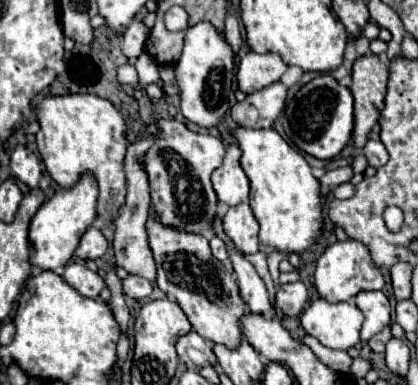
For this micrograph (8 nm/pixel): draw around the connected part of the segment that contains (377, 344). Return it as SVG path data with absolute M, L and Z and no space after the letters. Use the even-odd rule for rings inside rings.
M385 327L381 333L377 333L377 335L373 335L369 341L367 341L367 345L369 345L369 349L373 351L373 353L383 353L385 351L385 343L391 339L391 331L389 331L389 327Z

